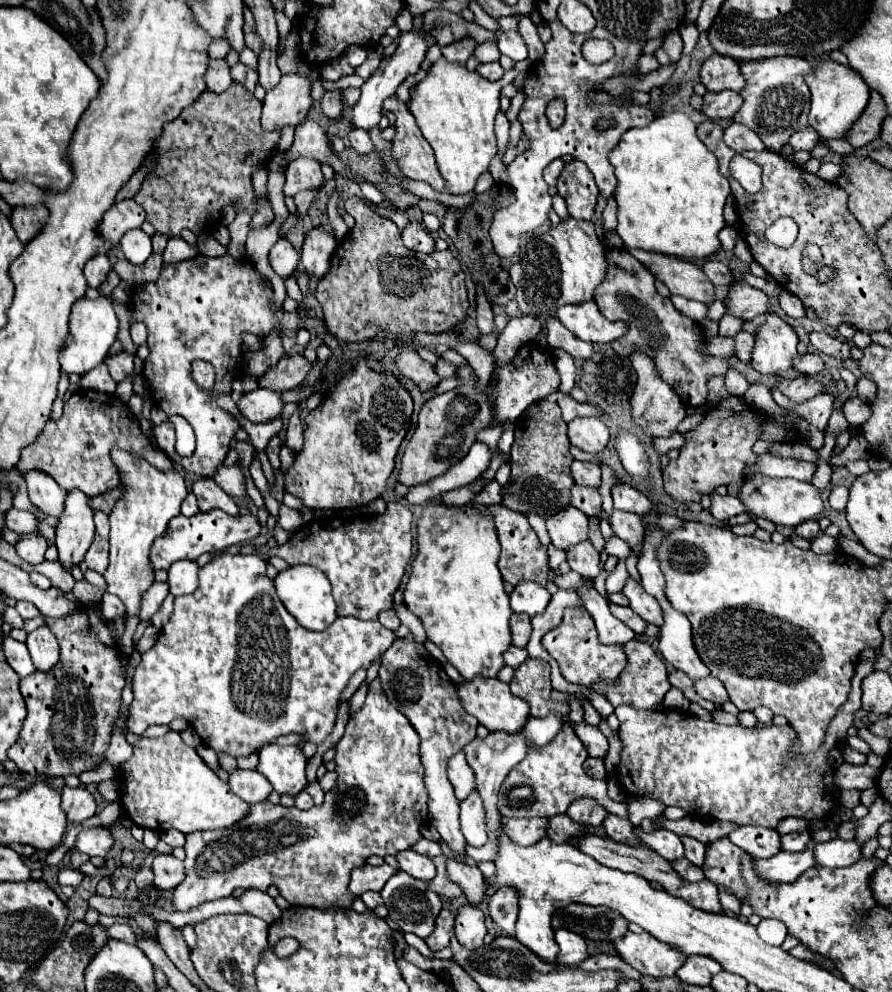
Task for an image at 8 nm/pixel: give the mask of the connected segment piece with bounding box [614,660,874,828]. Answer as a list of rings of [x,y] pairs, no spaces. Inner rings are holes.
[[[860,660],[856,674],[852,676],[852,690],[846,702],[838,708],[834,720],[830,722],[824,742],[816,752],[794,756],[792,726],[766,726],[766,728],[744,728],[744,726],[726,726],[718,722],[704,722],[688,712],[678,710],[638,710],[634,706],[618,706],[614,714],[622,722],[618,736],[622,742],[618,780],[624,790],[632,796],[646,796],[668,806],[680,806],[688,814],[702,812],[702,818],[730,820],[736,824],[754,824],[764,828],[776,828],[782,818],[798,816],[804,820],[820,820],[838,806],[838,788],[834,784],[834,770],[826,762],[826,754],[846,740],[846,730],[852,726],[854,712],[860,708],[860,682],[874,672],[872,662]]]

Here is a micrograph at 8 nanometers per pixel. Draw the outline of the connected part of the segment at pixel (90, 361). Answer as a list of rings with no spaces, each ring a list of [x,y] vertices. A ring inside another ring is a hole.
[[[100,296],[96,300],[90,298],[80,298],[74,306],[72,306],[72,314],[70,314],[70,336],[66,340],[66,344],[62,346],[60,352],[60,368],[66,374],[80,374],[84,376],[88,370],[92,370],[94,366],[98,366],[104,356],[108,354],[110,346],[116,340],[116,332],[118,332],[118,318],[114,314],[112,302],[106,296]]]

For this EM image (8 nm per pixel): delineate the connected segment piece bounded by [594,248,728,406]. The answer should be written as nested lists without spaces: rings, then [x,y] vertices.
[[[626,248],[606,250],[606,276],[596,286],[594,300],[600,312],[608,320],[620,320],[628,324],[628,330],[618,340],[610,342],[612,350],[620,356],[630,356],[634,348],[642,350],[652,358],[658,376],[680,396],[682,404],[702,406],[708,398],[706,374],[726,374],[726,360],[718,356],[702,356],[698,350],[698,340],[704,340],[702,328],[680,314],[668,298],[662,298],[654,288],[654,276],[632,258]]]

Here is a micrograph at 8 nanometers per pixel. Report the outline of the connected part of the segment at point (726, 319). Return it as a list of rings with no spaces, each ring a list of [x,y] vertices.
[[[722,316],[718,336],[722,336],[722,338],[734,336],[738,330],[742,330],[742,326],[744,326],[744,322],[742,322],[742,320],[736,320],[734,316]]]

